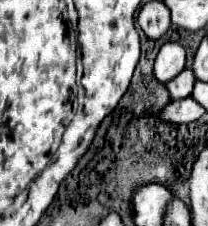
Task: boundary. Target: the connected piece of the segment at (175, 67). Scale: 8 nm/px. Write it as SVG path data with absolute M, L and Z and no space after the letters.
M166 42L156 56L154 76L162 84L166 84L184 70L184 64L186 64L186 50L176 42Z

